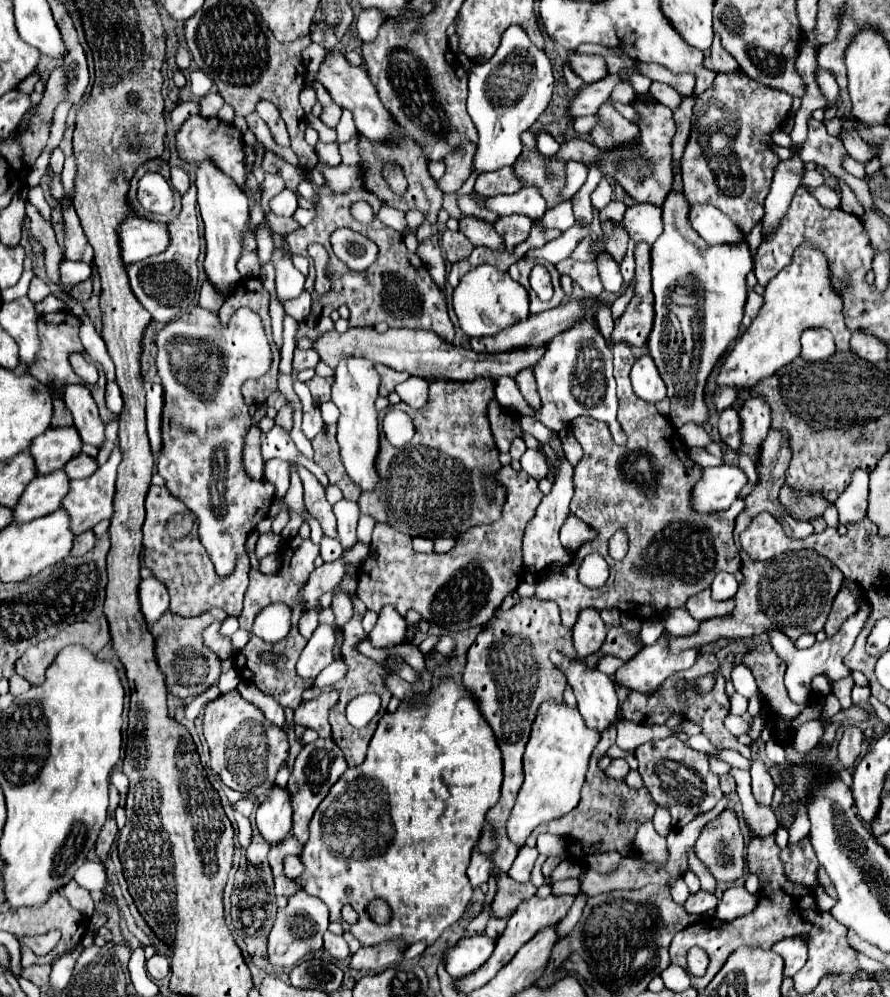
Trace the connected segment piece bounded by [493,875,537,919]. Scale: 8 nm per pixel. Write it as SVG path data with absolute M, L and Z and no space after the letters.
M507 875L499 877L499 889L493 899L493 913L497 919L509 919L515 913L515 907L537 893L533 883L517 883Z

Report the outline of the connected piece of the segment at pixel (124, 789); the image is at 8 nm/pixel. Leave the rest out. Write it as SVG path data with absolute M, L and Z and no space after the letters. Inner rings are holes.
M115 771L115 773L111 775L111 779L109 779L109 781L111 781L111 785L113 785L113 787L117 787L117 791L119 791L121 795L126 795L128 793L129 781L128 778L125 777L125 773L123 773L123 771Z

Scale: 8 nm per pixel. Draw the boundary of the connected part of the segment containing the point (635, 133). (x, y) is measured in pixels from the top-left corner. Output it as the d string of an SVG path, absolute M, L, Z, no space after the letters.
M605 103L599 109L599 117L601 117L601 121L591 131L591 135L593 135L595 145L601 147L603 151L639 141L639 127L635 123L627 121L621 113L617 113L611 103Z

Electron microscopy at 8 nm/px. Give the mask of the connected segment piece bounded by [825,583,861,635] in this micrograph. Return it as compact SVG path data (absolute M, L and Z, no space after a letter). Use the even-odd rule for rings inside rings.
M849 583L849 587L841 587L841 591L837 593L833 601L833 609L827 617L827 623L825 623L827 635L835 635L835 631L839 631L843 621L849 619L849 615L857 611L859 597L861 597L861 589L857 587L857 583Z

